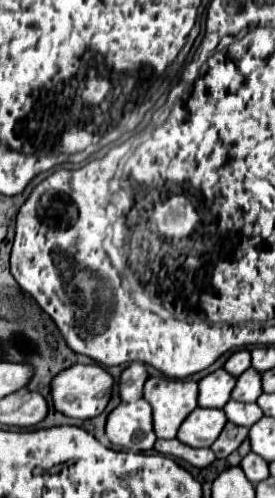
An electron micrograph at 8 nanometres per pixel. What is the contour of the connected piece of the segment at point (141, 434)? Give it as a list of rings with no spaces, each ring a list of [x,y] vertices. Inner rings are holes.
[[[143,399],[133,403],[119,403],[105,421],[107,439],[115,447],[129,451],[149,451],[155,443],[151,427],[151,407]]]

